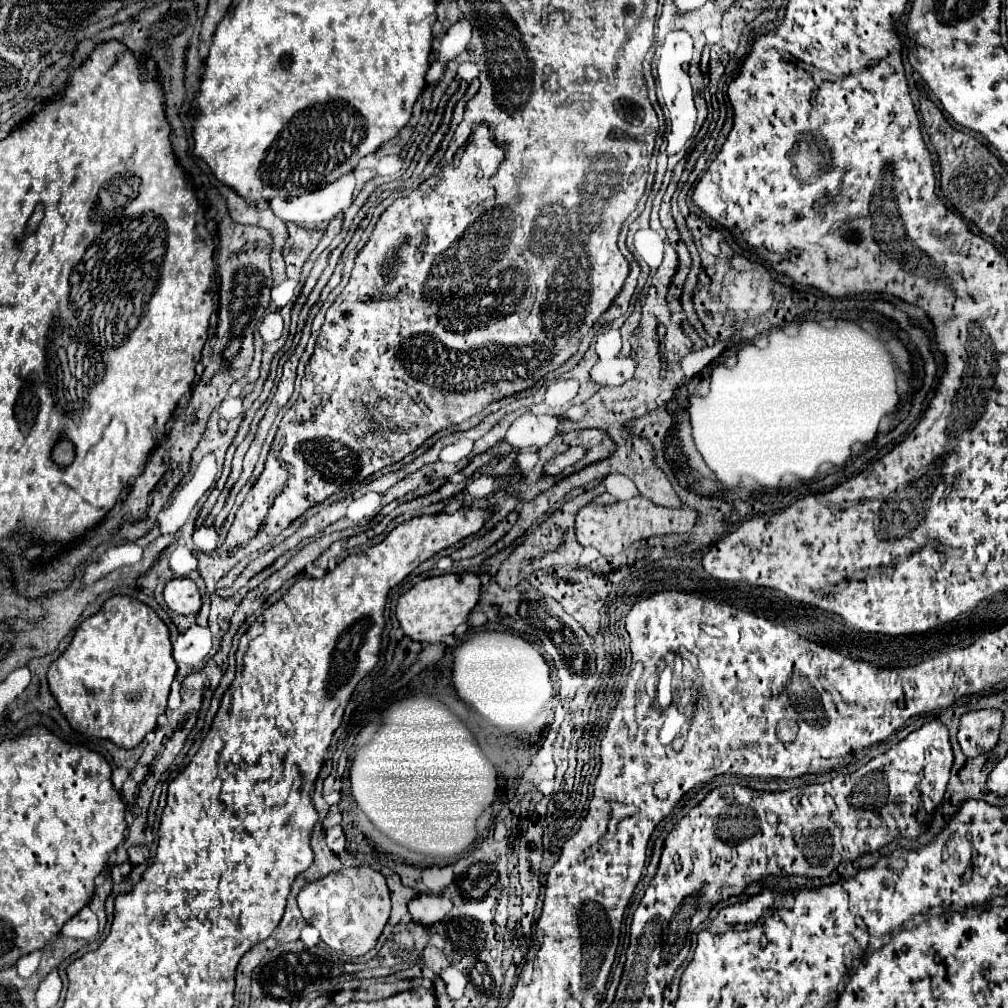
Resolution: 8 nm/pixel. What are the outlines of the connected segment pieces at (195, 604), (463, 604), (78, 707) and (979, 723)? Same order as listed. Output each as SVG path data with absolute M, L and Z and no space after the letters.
M181 577L181 579L171 579L165 585L165 603L169 605L169 609L173 613L179 615L189 615L189 613L197 613L201 609L201 595L199 589L195 585L193 579L189 577Z
M443 573L439 577L423 579L397 601L397 619L407 637L421 643L441 643L443 637L455 635L457 627L467 623L471 609L479 603L481 581L475 573Z
M113 595L95 615L77 627L65 653L51 663L47 681L63 715L75 729L83 735L111 739L117 747L133 749L149 731L157 727L157 715L165 713L167 695L175 673L177 665L171 657L171 633L167 625L149 605L125 595Z
M979 709L969 711L961 717L959 725L959 745L967 757L977 757L991 751L999 743L999 733L1003 725L1003 711L999 709Z

